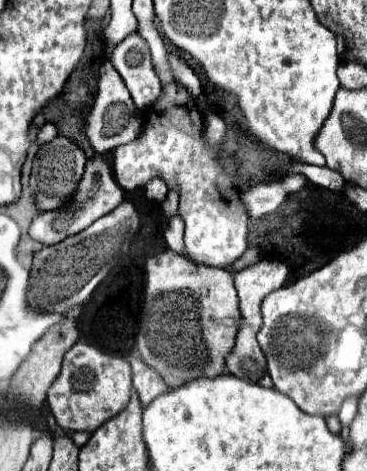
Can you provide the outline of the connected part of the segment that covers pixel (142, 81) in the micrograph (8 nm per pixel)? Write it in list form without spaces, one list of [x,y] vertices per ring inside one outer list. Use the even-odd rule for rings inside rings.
[[[126,37],[126,41],[118,43],[110,61],[124,79],[138,109],[146,109],[156,103],[162,85],[154,71],[150,49],[142,37]]]

